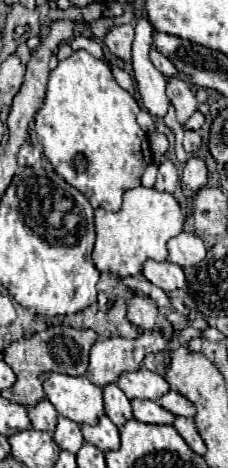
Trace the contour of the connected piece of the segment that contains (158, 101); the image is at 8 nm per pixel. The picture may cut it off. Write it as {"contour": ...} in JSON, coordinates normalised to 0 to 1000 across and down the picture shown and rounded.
{"contour":[[[601,36],[583,88],[583,152],[610,203],[636,233],[680,250],[724,250],[741,212],[724,199],[724,165],[654,130],[654,100],[671,88],[671,58],[645,36]]]}

